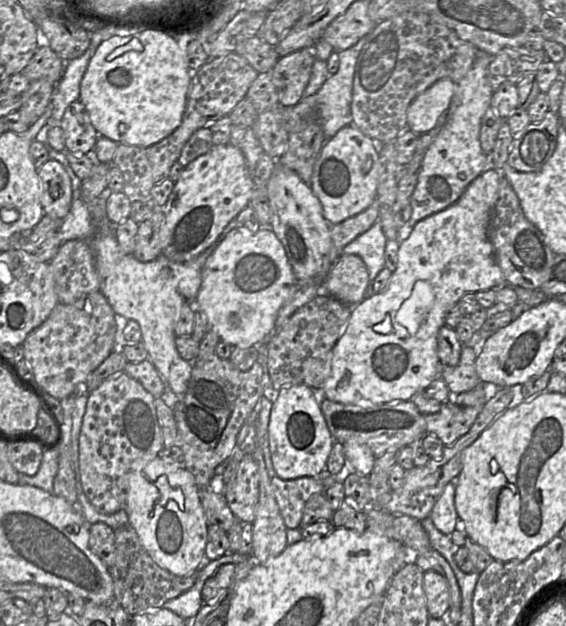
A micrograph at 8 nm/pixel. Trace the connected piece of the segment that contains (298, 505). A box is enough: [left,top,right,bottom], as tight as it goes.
[270,475,326,529]

